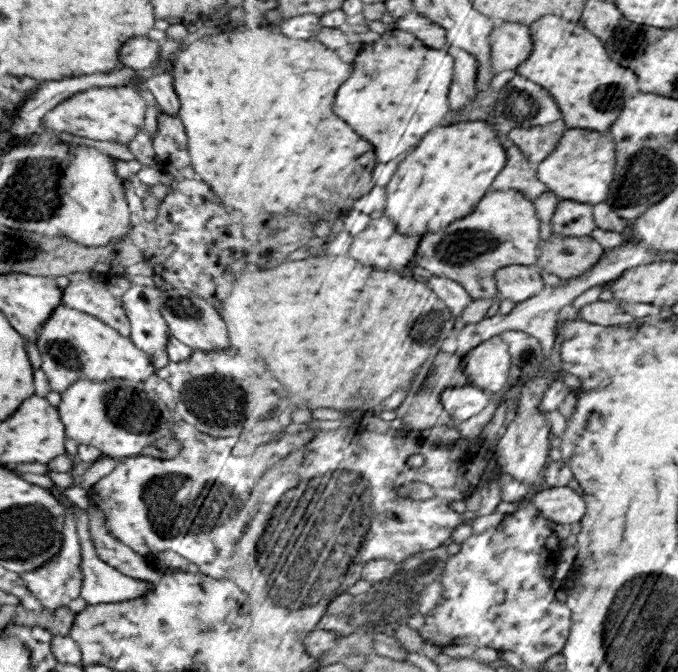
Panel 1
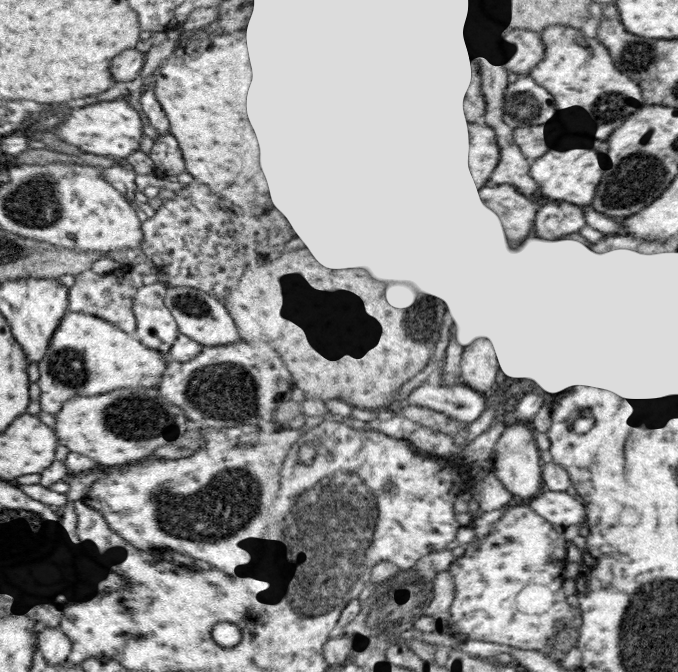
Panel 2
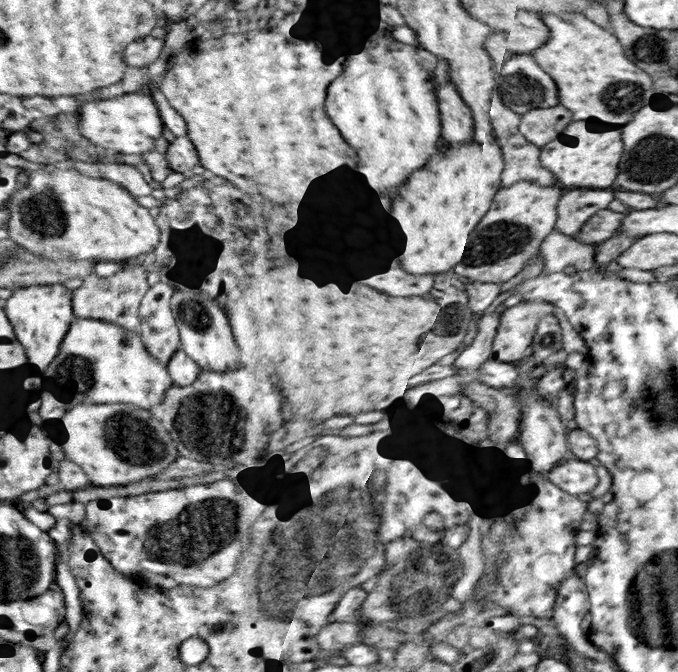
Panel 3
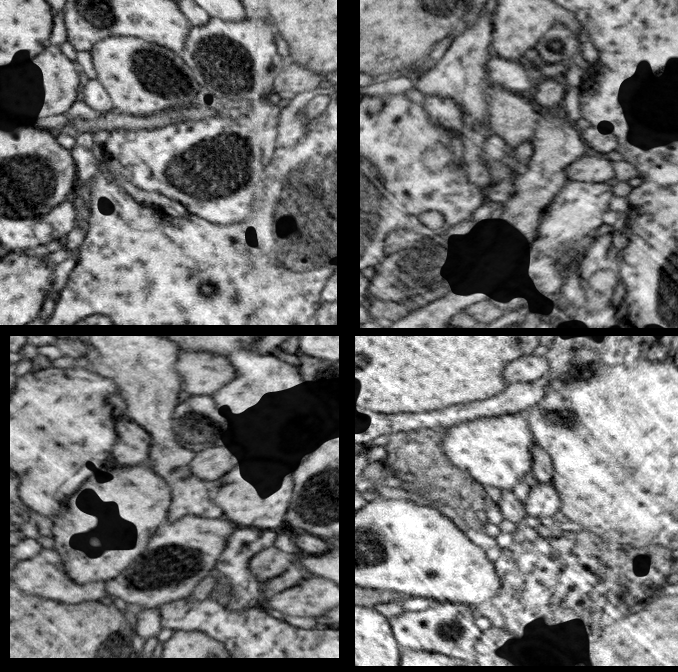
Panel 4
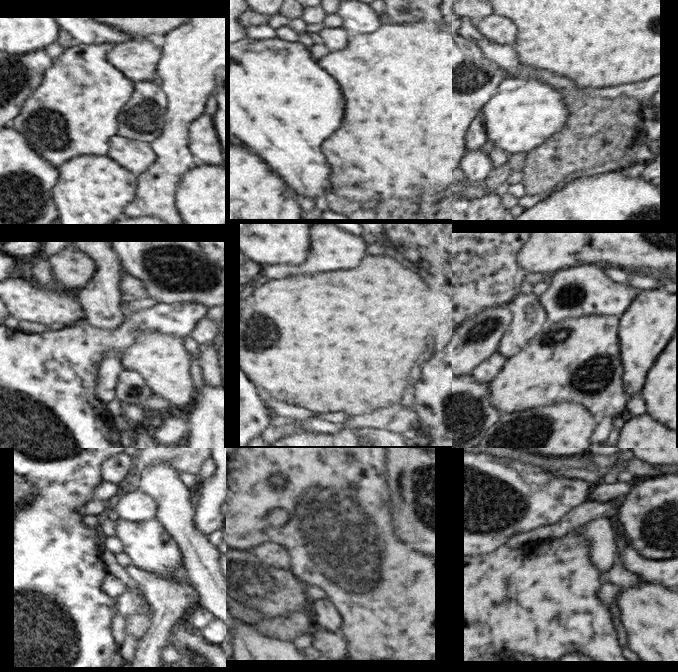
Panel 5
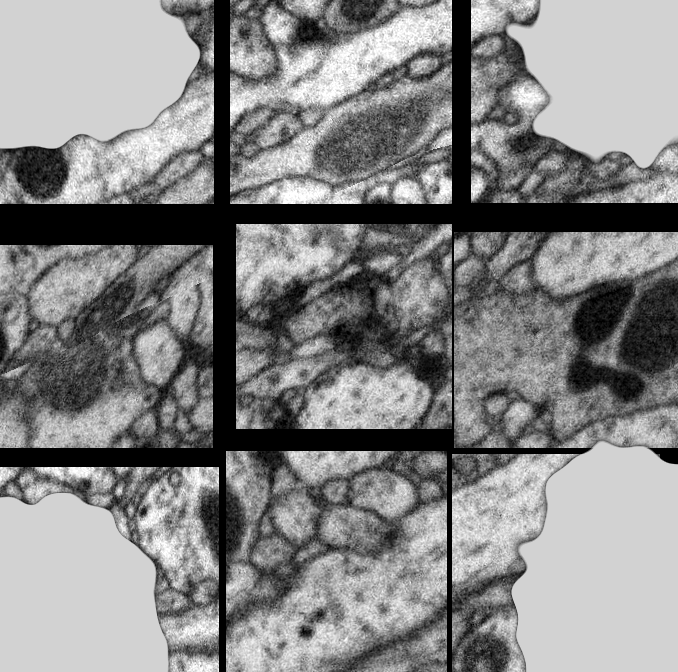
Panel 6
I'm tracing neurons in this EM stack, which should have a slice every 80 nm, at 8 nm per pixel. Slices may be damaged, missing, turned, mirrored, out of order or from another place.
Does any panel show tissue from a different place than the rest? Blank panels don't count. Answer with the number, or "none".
6

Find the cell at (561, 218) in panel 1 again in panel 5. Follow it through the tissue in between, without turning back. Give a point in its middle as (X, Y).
(100, 300)

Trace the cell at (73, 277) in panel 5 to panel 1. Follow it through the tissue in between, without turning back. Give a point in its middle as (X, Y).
(568, 258)

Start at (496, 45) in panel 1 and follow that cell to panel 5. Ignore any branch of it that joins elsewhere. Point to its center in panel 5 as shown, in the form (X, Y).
(136, 60)

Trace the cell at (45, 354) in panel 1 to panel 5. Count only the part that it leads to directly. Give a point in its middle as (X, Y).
(576, 359)

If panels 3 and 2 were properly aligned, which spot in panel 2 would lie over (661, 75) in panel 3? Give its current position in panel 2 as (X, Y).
(655, 87)

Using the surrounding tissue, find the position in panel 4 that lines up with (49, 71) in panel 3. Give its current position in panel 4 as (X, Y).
(411, 386)

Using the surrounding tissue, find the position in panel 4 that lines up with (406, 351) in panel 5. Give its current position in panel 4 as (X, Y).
(284, 13)

